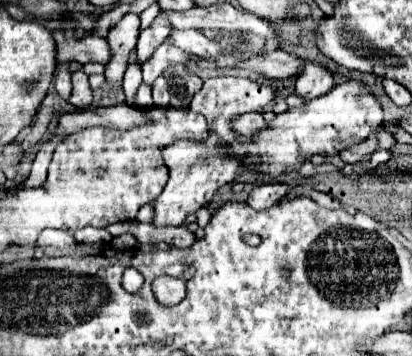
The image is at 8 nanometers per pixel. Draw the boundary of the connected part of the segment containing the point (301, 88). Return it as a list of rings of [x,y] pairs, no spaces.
[[[308,60],[296,80],[296,94],[310,100],[326,94],[334,86],[334,74],[316,60]]]

